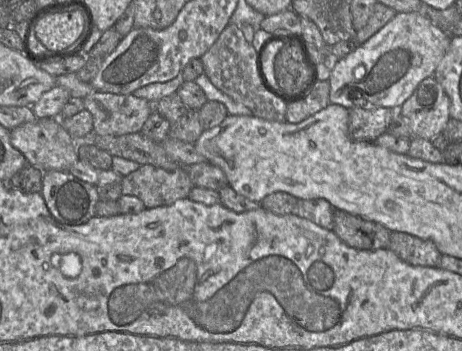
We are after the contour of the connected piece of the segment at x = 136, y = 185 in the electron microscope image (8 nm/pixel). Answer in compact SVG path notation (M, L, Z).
M150 164L123 176L121 183L122 194L138 197L146 208L167 206L188 198L194 187L186 168L167 171Z

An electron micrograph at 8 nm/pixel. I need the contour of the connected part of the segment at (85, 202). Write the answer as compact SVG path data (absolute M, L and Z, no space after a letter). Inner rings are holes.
M44 172L41 194L51 215L61 223L79 225L96 216L97 187L69 172Z

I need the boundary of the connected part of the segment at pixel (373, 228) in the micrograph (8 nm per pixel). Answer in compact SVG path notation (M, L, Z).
M334 210L332 231L348 246L360 250L388 248L390 234L383 225Z

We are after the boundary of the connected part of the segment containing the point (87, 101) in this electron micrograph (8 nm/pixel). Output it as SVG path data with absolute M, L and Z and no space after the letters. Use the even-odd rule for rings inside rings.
M95 91L83 98L84 108L93 116L93 135L124 135L138 133L153 112L151 103L133 94Z

